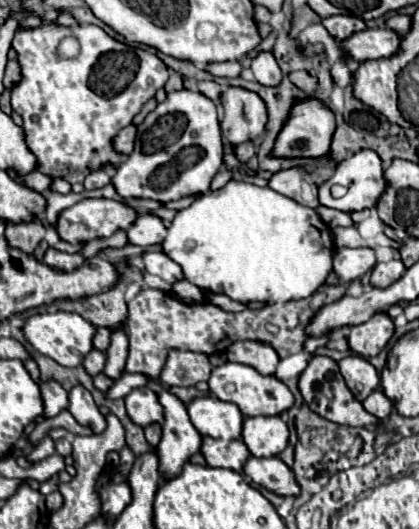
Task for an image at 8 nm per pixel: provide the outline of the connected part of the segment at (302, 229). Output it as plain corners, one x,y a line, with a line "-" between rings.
230,180
228,186
206,192
194,200
190,208
180,210
168,226
168,236
162,242
164,254
180,264
184,278
204,292
226,294
238,302
288,302
312,296
332,270
334,240
330,228
322,222
320,214
296,200
282,196
270,188

